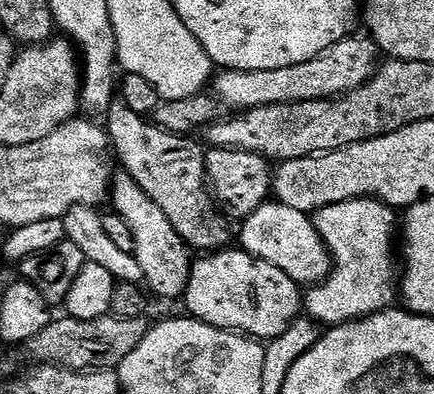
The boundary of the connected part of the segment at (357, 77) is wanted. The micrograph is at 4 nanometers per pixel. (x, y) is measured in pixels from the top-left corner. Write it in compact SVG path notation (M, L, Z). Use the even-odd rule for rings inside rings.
M349 37L338 41L338 45L330 45L330 49L318 53L318 57L310 61L302 61L302 65L286 65L286 69L221 70L211 80L211 94L223 106L225 103L226 106L233 107L231 110L236 113L266 105L318 101L349 95L351 91L361 87L366 80L371 79L376 74L378 66L376 43L370 37L356 38Z

